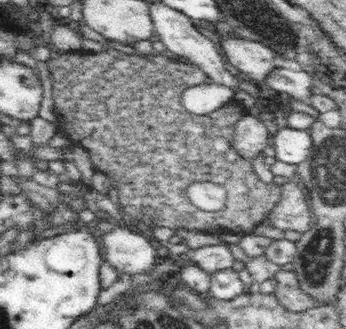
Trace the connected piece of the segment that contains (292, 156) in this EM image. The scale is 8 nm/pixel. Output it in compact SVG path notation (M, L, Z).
M281 129L273 139L275 159L289 165L301 165L313 153L313 137L301 129Z

